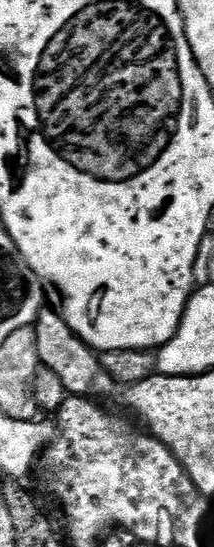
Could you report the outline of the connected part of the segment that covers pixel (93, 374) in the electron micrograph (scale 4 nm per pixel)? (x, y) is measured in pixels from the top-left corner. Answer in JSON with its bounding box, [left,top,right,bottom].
[33,308,119,399]

